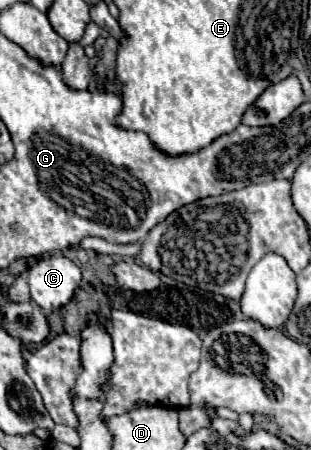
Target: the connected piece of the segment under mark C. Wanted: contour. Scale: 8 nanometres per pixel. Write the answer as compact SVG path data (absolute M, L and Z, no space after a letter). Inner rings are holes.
M44 254L28 270L32 300L46 312L58 310L72 298L74 290L80 284L80 278L80 268L64 254Z

